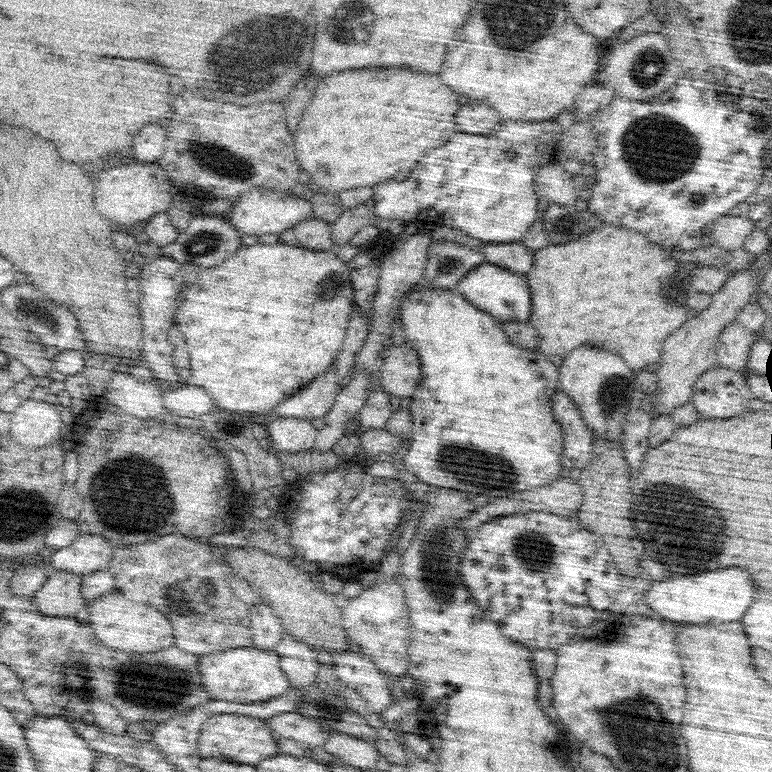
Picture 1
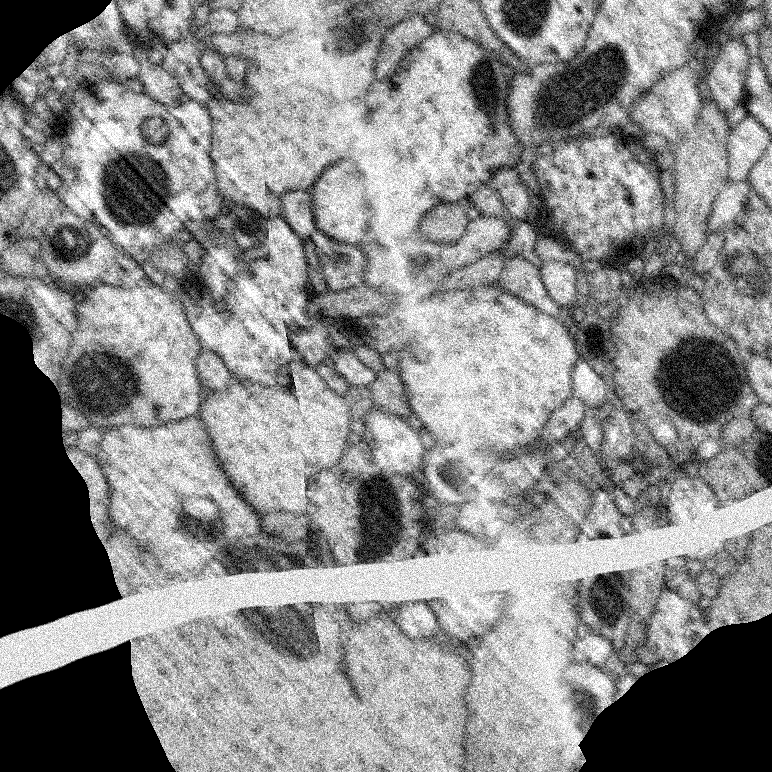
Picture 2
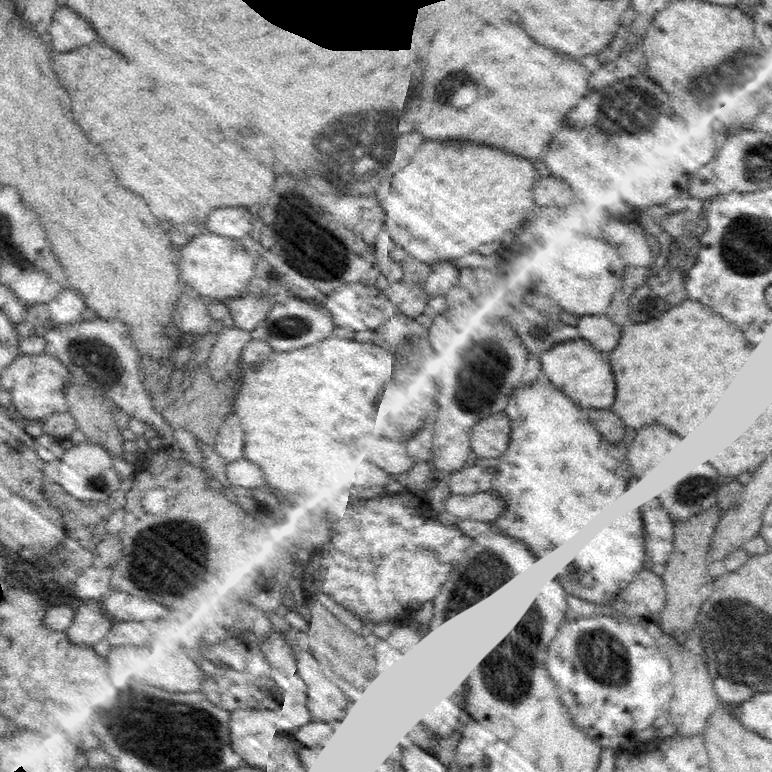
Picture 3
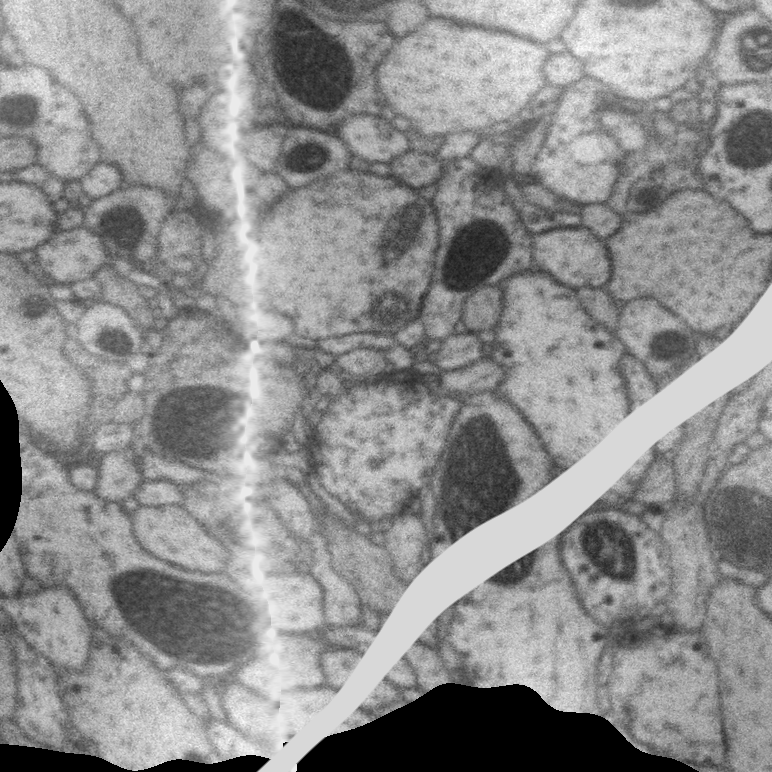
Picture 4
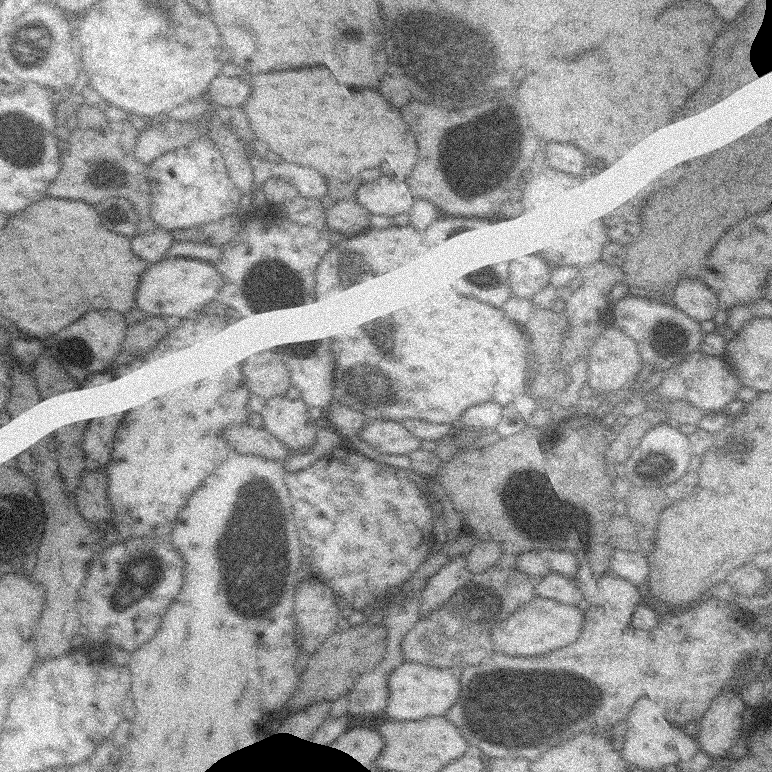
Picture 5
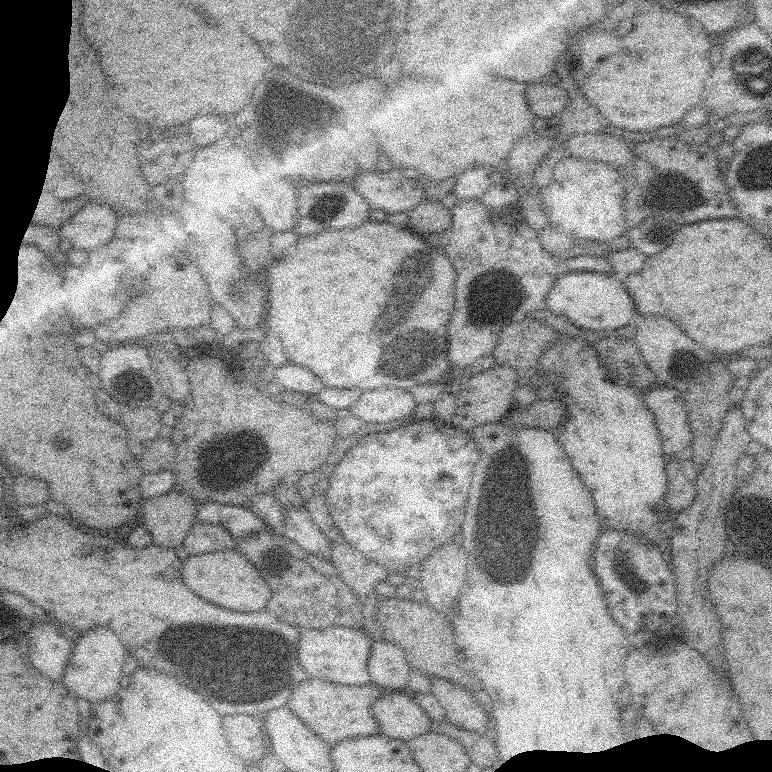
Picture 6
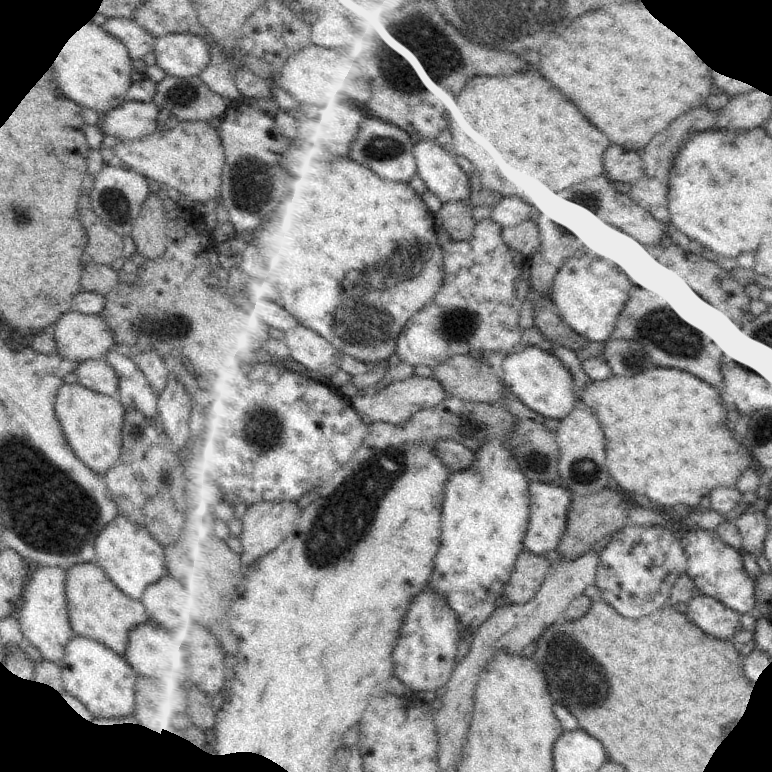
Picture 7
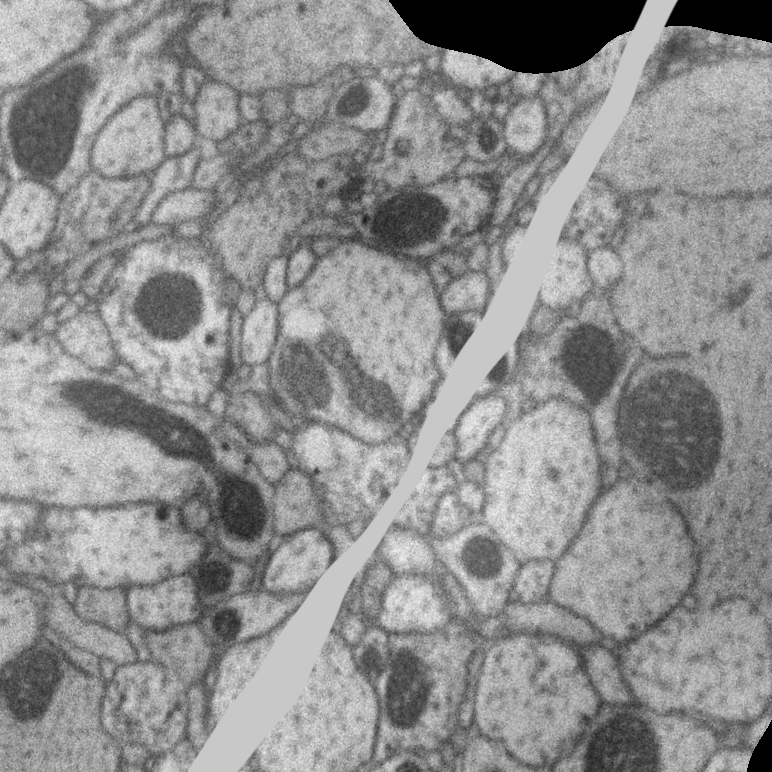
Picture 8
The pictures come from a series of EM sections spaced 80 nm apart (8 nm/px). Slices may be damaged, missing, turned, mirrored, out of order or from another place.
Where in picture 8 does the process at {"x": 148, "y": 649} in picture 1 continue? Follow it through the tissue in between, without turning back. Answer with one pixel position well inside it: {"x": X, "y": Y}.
{"x": 131, "y": 143}

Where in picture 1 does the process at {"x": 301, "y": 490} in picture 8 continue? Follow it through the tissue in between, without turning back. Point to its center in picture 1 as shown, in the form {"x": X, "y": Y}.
{"x": 399, "y": 374}

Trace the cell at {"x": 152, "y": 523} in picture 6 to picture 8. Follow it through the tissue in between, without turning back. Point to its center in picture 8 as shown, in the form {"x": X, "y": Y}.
{"x": 217, "y": 115}

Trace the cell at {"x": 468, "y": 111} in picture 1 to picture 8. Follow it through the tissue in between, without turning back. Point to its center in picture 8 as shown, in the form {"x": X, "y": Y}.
{"x": 532, "y": 581}

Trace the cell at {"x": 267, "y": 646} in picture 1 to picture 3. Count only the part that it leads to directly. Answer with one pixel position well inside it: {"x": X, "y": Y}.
{"x": 284, "y": 672}

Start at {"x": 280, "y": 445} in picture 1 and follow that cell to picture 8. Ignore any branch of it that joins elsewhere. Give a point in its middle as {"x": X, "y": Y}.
{"x": 258, "y": 335}

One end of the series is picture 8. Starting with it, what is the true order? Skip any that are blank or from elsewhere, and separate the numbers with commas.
8, 7, 6, 5, 4, 3, 2, 1

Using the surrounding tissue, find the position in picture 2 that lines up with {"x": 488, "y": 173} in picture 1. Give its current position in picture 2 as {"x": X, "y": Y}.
{"x": 250, "y": 322}

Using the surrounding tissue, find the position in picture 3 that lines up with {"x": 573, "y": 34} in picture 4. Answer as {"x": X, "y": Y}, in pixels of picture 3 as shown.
{"x": 559, "y": 153}

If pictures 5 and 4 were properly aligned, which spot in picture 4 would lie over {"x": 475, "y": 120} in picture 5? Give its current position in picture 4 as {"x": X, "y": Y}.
{"x": 320, "y": 25}

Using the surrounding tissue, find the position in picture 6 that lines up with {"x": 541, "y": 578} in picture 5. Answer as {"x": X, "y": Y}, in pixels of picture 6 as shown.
{"x": 220, "y": 534}

